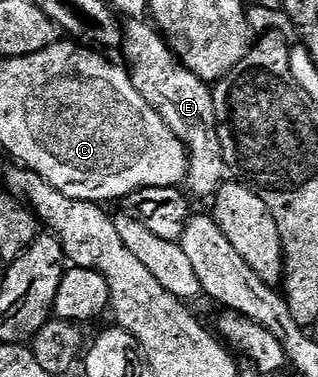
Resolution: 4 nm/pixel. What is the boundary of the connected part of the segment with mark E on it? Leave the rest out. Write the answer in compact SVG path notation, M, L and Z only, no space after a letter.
M130 18L125 21L122 29L121 55L126 55L124 59L125 67L128 69L134 85L140 95L145 97L147 103L153 105L164 118L166 125L182 139L186 145L188 153L188 167L186 170L186 180L190 184L189 191L195 192L198 196L213 198L222 189L224 181L227 179L226 171L228 165L222 156L222 143L218 137L218 119L216 118L216 106L214 105L214 89L207 81L199 78L188 66L182 64L178 55L170 49L166 43L165 36L158 31L153 23L140 18Z

